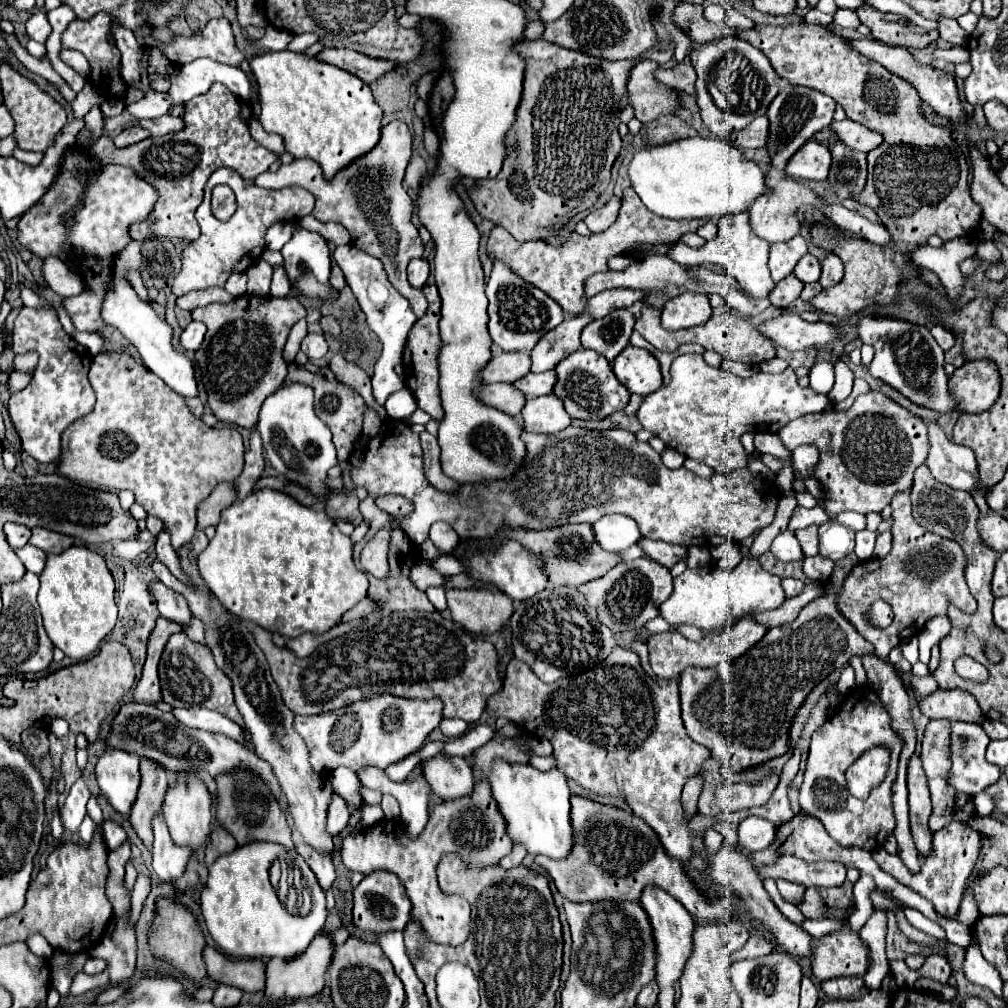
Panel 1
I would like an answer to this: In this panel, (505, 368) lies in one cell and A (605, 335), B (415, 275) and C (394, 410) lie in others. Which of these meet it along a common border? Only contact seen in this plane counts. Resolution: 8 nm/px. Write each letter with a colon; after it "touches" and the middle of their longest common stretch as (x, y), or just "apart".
A: apart
B: apart
C: apart

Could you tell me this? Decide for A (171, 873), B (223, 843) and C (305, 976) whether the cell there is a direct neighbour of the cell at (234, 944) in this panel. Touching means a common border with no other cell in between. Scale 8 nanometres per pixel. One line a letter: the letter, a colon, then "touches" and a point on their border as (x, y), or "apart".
A: apart
B: touches (222, 855)
C: touches (296, 955)

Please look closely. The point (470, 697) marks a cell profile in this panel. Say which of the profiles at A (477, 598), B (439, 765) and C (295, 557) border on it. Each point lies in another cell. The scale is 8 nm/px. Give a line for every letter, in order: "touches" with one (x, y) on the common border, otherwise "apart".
A: touches (463, 626)
B: apart
C: touches (258, 626)

